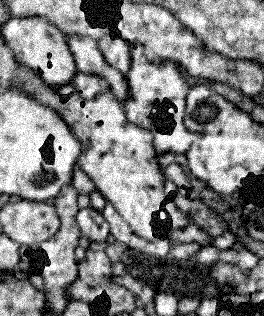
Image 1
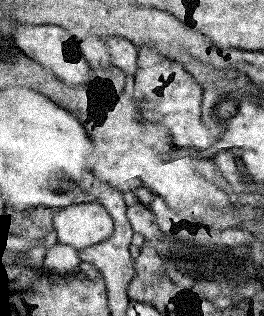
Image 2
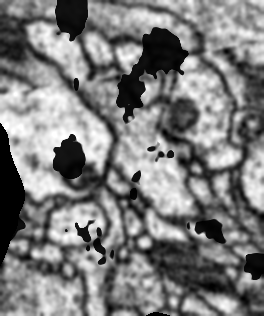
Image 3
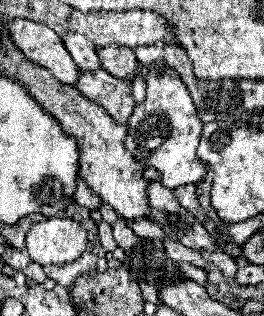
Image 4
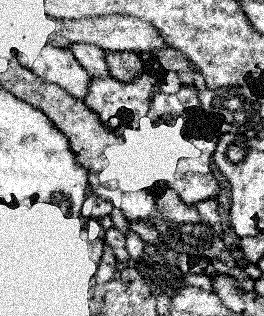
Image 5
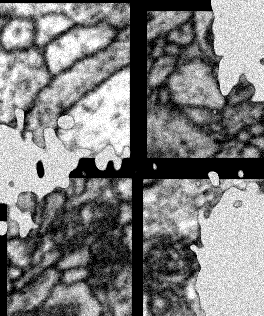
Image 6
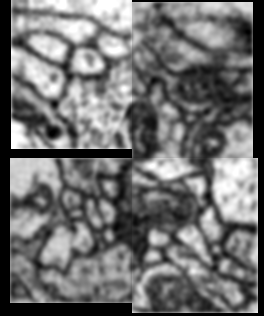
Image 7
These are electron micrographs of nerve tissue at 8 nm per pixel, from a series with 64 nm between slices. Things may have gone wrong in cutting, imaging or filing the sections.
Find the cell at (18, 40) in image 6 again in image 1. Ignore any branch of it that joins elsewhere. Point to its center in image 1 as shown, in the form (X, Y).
(118, 54)

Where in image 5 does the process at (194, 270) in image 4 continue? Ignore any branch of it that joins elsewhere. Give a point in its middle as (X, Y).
(201, 281)

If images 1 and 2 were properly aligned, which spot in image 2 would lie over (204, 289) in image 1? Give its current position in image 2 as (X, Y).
(257, 275)

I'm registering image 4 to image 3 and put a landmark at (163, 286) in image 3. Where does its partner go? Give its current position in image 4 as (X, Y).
(143, 296)

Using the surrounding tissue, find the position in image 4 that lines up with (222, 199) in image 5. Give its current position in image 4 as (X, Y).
(202, 187)

